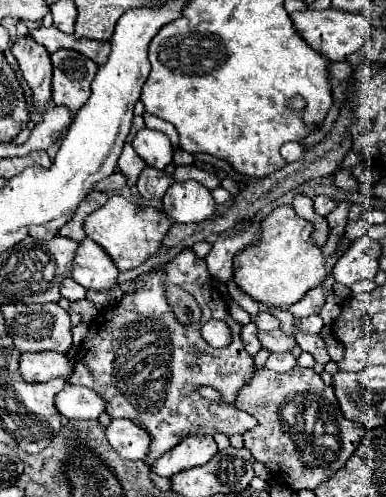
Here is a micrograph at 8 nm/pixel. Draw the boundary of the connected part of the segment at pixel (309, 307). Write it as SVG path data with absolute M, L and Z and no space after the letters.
M321 286L309 290L309 294L305 294L297 304L291 304L287 310L297 316L297 318L307 318L309 314L317 314L325 304L325 292Z

